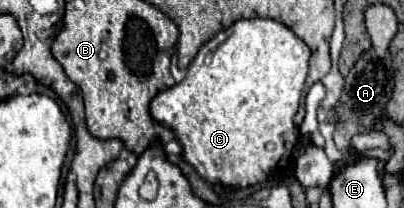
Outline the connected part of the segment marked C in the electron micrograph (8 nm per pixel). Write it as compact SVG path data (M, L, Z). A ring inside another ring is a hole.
M260 17L240 19L200 47L198 55L188 65L186 77L152 99L150 115L154 121L174 131L176 141L182 145L184 159L204 181L218 181L226 187L238 189L268 185L282 179L292 169L290 155L298 143L294 115L298 111L302 87L308 75L308 57L308 45L286 25Z

